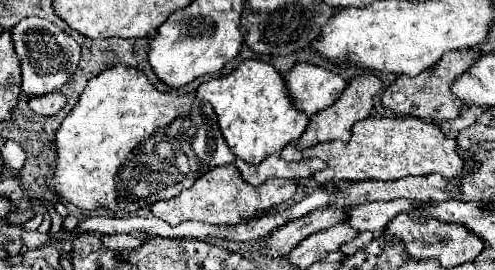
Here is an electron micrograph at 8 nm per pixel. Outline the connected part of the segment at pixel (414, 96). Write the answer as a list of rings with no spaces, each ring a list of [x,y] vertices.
[[[457,50],[457,52],[447,52],[441,56],[437,64],[433,64],[429,70],[421,72],[419,76],[397,76],[395,82],[385,88],[381,94],[381,104],[395,112],[397,116],[415,116],[425,122],[441,122],[443,118],[451,120],[459,114],[461,102],[449,92],[449,84],[465,72],[471,64],[475,62],[475,52],[473,50]]]

